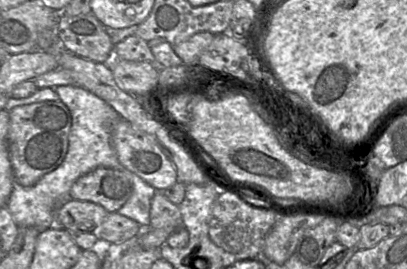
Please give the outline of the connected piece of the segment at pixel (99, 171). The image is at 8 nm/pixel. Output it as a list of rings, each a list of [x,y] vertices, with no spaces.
[[[98,167],[79,177],[71,187],[70,196],[73,199],[91,201],[103,206],[108,212],[117,212],[130,198],[132,183],[120,170]]]

